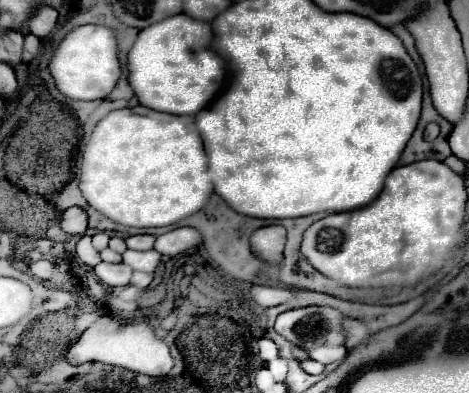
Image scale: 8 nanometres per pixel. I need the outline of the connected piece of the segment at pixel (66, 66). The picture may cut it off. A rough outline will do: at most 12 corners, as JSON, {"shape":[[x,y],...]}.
{"shape":[[106,25],[72,29],[50,61],[60,93],[106,99],[122,75]]}

